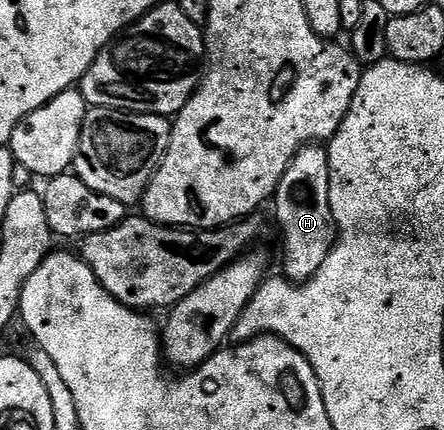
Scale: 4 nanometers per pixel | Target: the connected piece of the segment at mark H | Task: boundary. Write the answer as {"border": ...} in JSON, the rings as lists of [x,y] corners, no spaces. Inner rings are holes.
{"border":[[[325,144],[304,145],[294,156],[284,179],[276,187],[272,198],[274,217],[286,242],[282,245],[282,269],[287,281],[310,281],[324,267],[324,261],[332,251],[336,230],[330,206],[330,164]]]}

